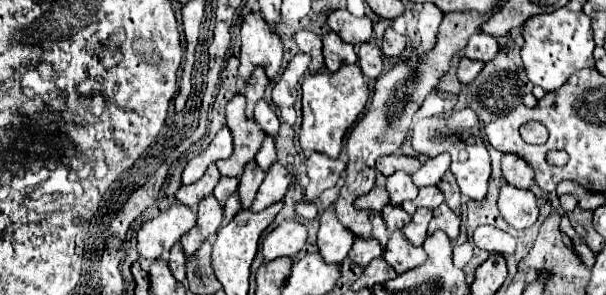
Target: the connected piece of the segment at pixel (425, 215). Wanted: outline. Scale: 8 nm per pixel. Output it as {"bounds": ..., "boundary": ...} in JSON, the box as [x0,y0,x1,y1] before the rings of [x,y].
{"bounds":[402,207,432,245],"boundary":[[[422,207],[422,209],[416,209],[416,213],[412,215],[412,221],[402,229],[402,233],[406,235],[406,239],[412,243],[412,245],[422,245],[424,239],[426,239],[426,229],[428,229],[428,223],[432,219],[432,211]]]}

